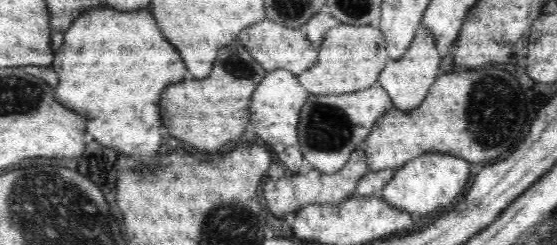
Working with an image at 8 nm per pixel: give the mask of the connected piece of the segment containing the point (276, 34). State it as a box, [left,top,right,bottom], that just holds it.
[238,18,320,76]

